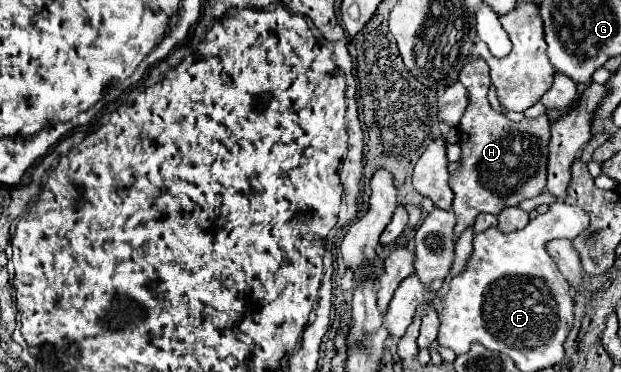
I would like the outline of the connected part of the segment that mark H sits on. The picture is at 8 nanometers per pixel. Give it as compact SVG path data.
M466 61L460 71L460 83L470 93L470 103L462 121L458 123L460 147L462 147L462 169L458 175L450 177L450 187L454 191L452 211L458 219L456 237L474 225L480 213L498 215L506 207L516 207L520 201L538 197L546 187L546 157L550 141L550 123L542 115L538 119L526 119L512 123L504 115L492 111L487 95L491 85L490 73L486 61Z

